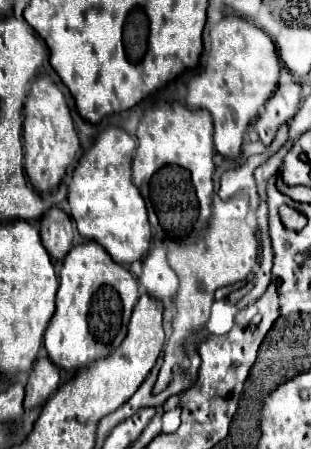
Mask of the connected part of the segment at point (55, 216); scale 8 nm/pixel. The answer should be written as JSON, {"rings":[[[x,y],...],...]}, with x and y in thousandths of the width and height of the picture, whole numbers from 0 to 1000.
{"rings":[[[167,463],[129,494],[129,526],[161,575],[199,579],[232,557],[232,490],[193,463]]]}

